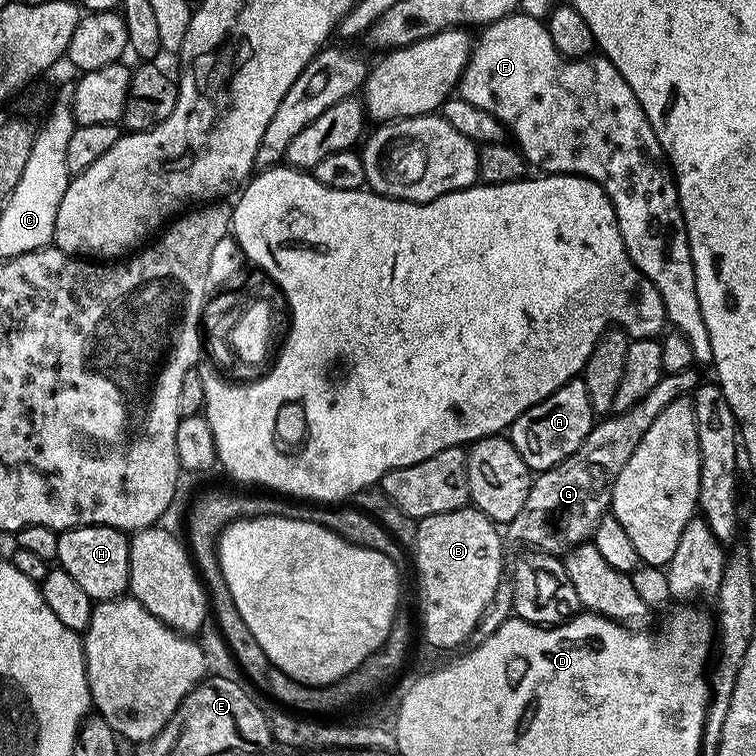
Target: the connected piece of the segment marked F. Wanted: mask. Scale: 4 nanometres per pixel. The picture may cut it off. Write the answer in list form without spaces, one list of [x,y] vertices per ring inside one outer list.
[[[517,10],[511,16],[495,20],[481,32],[484,33],[480,37],[475,37],[468,65],[460,75],[459,99],[470,102],[470,106],[478,106],[478,110],[486,110],[486,114],[499,120],[533,169],[557,176],[584,176],[601,184],[604,193],[612,199],[618,230],[632,265],[650,282],[654,282],[658,294],[662,294],[667,323],[675,331],[681,332],[686,342],[690,342],[697,365],[711,365],[710,330],[706,330],[702,306],[698,306],[696,275],[680,199],[676,193],[676,181],[664,158],[662,146],[626,78],[618,74],[618,70],[603,54],[583,58],[562,55],[554,42],[550,42],[547,23],[538,16],[527,16],[525,12]]]

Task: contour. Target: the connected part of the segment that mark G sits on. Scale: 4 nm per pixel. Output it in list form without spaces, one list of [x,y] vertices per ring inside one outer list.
[[[690,367],[681,372],[667,373],[662,383],[654,386],[654,390],[650,390],[650,394],[630,410],[597,419],[586,442],[582,442],[570,458],[533,479],[522,510],[518,510],[512,523],[507,525],[507,535],[529,544],[529,549],[549,554],[567,554],[573,548],[589,543],[595,537],[596,527],[602,518],[609,515],[614,482],[618,482],[622,466],[630,462],[630,454],[638,450],[638,442],[642,442],[654,418],[658,418],[670,402],[697,391],[695,388],[700,384],[700,376],[696,371],[695,367]]]

